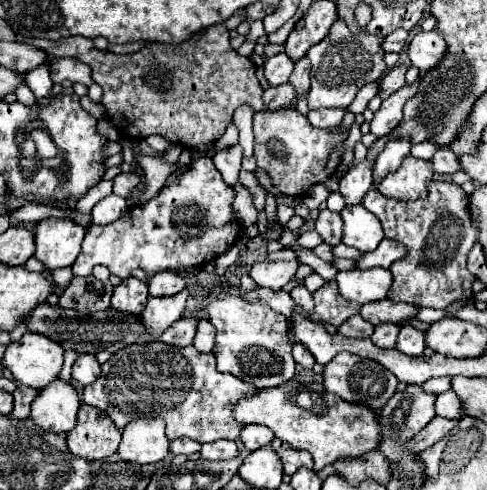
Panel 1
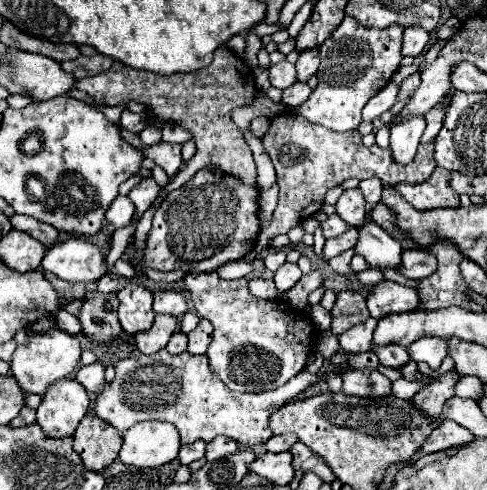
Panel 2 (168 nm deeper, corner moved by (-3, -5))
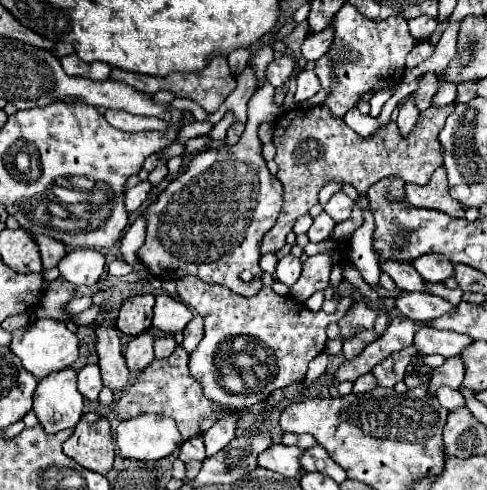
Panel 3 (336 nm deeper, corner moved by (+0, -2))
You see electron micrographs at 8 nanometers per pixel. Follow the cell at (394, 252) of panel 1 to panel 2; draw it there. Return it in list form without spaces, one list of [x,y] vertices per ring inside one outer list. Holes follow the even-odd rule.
[[[404,250],[402,252],[402,266],[400,266],[400,274],[404,274],[406,278],[426,278],[430,274],[436,272],[436,258],[432,252],[426,250]]]

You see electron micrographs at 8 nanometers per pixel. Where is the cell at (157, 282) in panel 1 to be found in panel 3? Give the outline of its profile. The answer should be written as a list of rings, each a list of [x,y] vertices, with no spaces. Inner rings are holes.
[[[157,295],[155,297],[155,315],[153,315],[153,327],[165,331],[165,333],[177,333],[185,329],[185,325],[191,321],[191,311],[185,303],[173,299],[171,295]]]

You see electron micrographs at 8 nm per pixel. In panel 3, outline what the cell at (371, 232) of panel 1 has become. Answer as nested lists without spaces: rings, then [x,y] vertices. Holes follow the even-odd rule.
[[[387,259],[387,261],[381,261],[379,267],[381,267],[383,273],[387,273],[395,281],[397,289],[401,289],[401,291],[423,291],[425,281],[413,269],[411,263],[401,263],[401,261],[395,261],[395,259]]]

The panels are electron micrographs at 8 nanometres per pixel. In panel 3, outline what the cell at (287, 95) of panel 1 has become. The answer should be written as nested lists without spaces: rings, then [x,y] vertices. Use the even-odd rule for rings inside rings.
[[[301,71],[297,73],[297,89],[295,89],[295,103],[303,103],[307,99],[311,99],[317,91],[319,91],[319,79],[313,71]]]

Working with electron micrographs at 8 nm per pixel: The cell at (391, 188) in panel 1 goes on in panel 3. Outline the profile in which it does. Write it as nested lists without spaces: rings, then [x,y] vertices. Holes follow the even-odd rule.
[[[439,167],[433,177],[429,179],[427,185],[413,185],[407,183],[405,185],[405,197],[407,203],[413,207],[425,207],[425,209],[437,209],[443,211],[451,217],[463,217],[465,211],[461,207],[461,203],[457,203],[451,195],[449,195],[449,187],[447,187],[447,171],[443,167]]]

